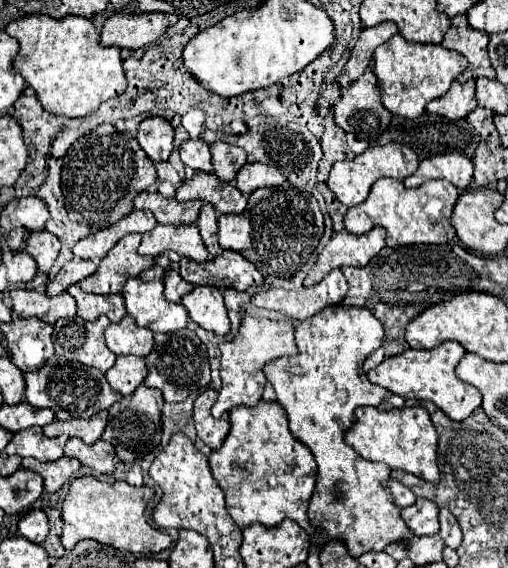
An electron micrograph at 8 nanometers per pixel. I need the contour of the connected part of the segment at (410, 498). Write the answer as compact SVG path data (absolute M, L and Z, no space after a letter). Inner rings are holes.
M387 479L385 481L385 487L391 489L391 495L393 495L393 501L397 507L407 507L411 503L415 503L415 495L409 487L403 487L403 483L399 483L397 479Z

